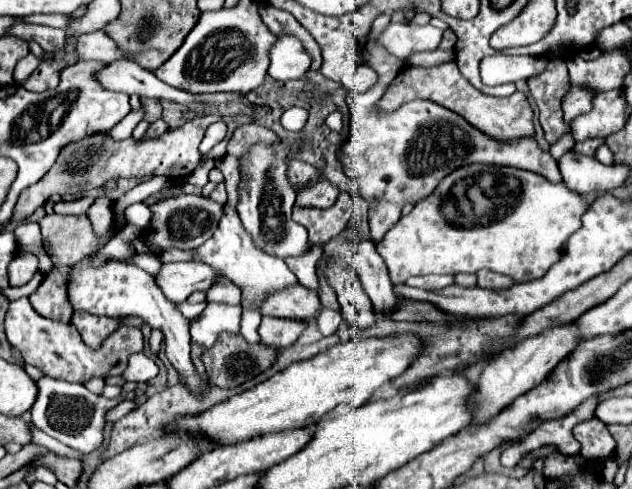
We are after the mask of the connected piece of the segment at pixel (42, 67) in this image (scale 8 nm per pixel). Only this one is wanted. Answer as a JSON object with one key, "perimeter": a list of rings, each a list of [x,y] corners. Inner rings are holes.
{"perimeter":[[[67,51],[65,59],[61,63],[57,61],[41,61],[39,67],[31,73],[31,77],[27,79],[25,87],[29,91],[43,91],[43,89],[51,89],[59,83],[59,73],[65,65],[71,65],[75,61],[75,51]]]}

